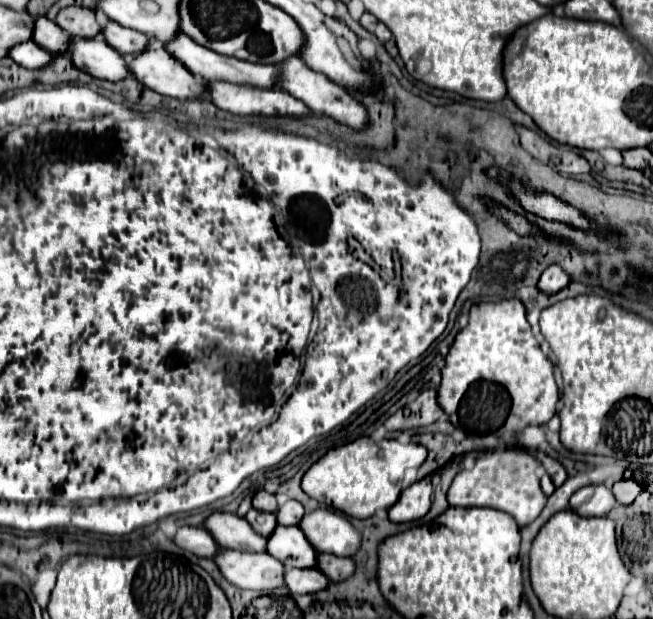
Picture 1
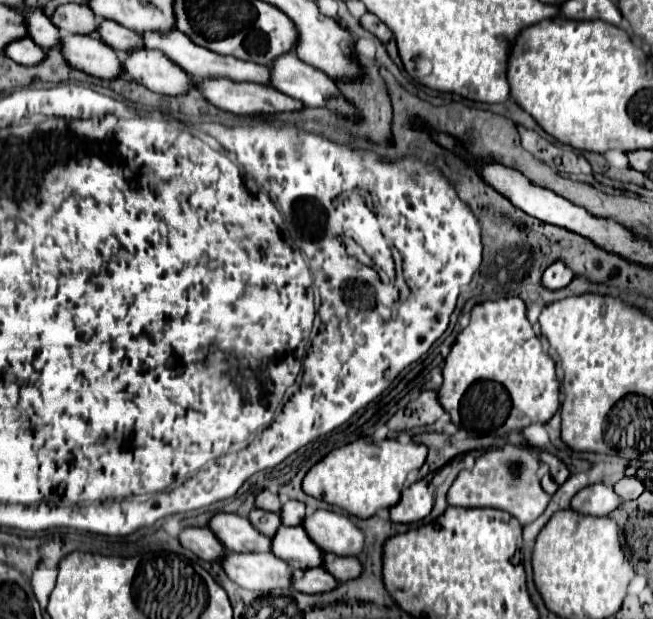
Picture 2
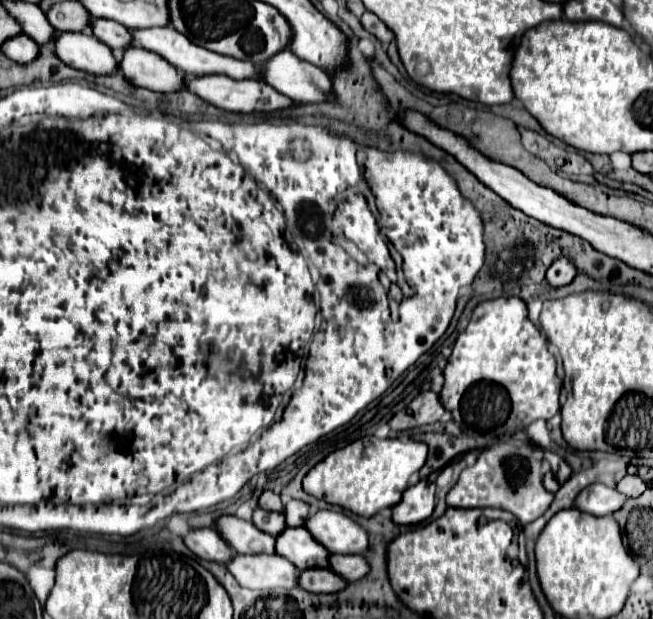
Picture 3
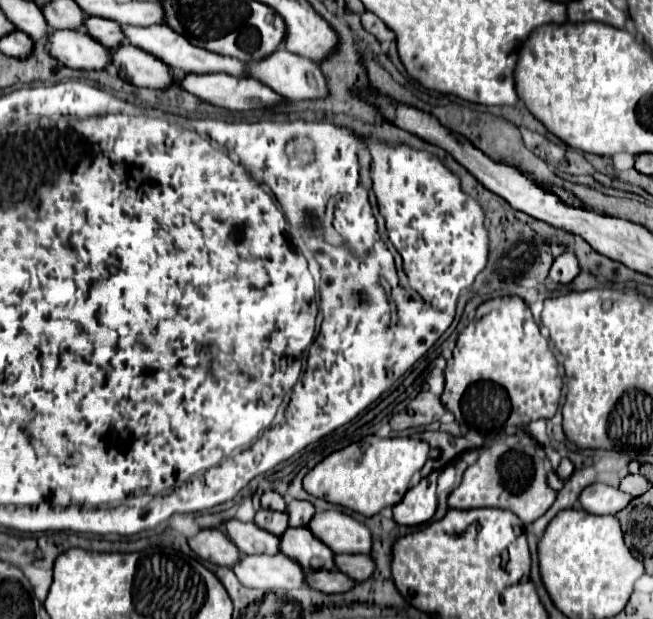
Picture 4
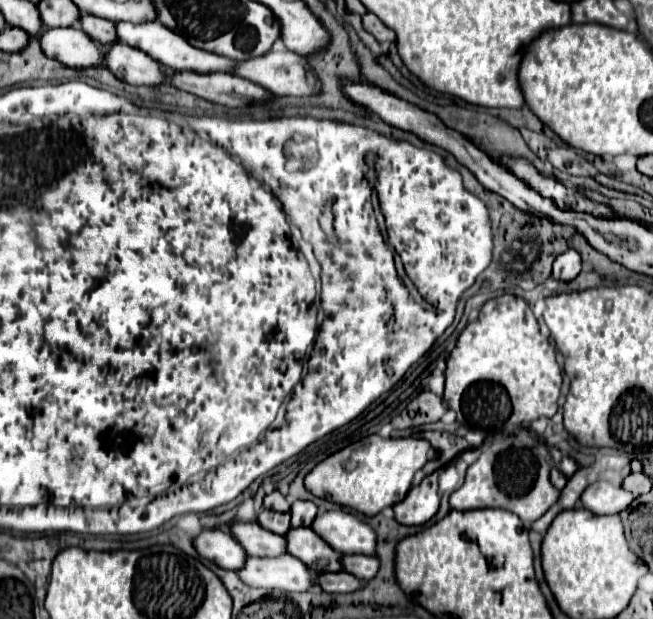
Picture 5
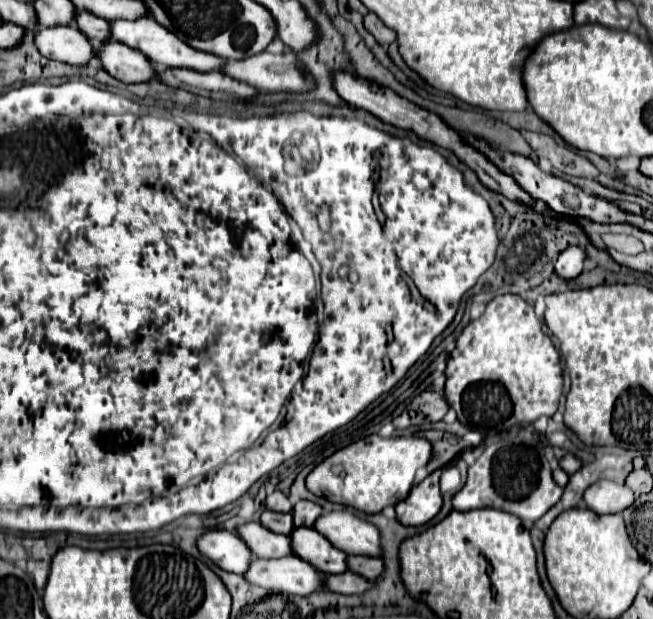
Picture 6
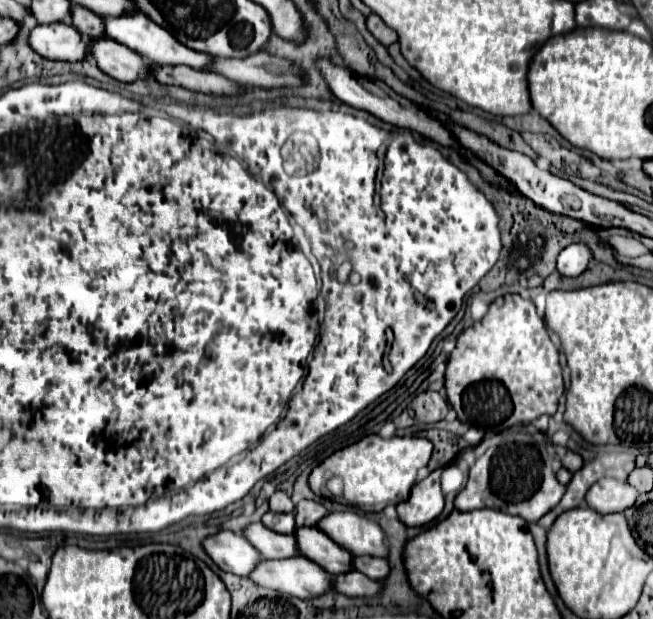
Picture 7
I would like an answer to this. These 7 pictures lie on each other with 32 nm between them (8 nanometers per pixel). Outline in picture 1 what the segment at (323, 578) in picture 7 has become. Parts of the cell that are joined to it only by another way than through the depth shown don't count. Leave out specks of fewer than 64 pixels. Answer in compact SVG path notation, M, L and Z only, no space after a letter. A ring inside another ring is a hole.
M220 548L214 556L216 566L220 568L222 576L238 586L250 590L266 590L266 588L280 588L284 586L284 566L274 560L270 554L250 554L250 552L232 552Z

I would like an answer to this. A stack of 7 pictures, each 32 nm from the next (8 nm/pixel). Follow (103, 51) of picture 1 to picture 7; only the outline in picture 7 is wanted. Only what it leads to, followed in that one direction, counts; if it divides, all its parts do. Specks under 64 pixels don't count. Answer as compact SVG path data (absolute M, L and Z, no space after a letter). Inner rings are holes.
M38 24L30 34L30 44L48 60L80 62L88 58L88 44L72 24Z

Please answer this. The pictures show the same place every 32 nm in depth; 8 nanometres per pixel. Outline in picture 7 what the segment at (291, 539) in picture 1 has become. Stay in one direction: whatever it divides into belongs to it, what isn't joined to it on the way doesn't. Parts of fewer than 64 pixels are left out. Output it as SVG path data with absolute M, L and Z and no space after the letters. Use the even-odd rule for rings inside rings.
M296 528L296 538L300 538L300 556L308 556L308 560L320 564L332 576L346 574L352 570L352 554L338 544L334 544L324 532L314 528Z

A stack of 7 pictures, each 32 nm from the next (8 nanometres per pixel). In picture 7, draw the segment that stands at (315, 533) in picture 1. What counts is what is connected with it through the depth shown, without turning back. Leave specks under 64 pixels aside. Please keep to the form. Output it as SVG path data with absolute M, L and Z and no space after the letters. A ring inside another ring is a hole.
M330 512L324 520L320 520L318 528L322 532L330 532L332 540L348 548L348 552L354 552L354 556L388 556L382 528L374 520L358 516L356 512Z

